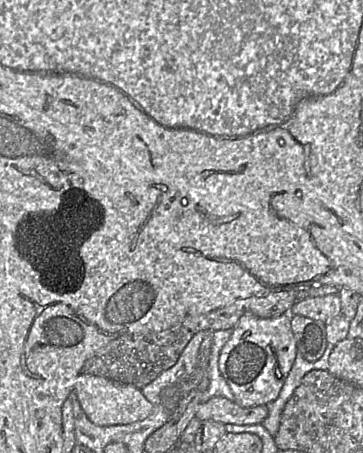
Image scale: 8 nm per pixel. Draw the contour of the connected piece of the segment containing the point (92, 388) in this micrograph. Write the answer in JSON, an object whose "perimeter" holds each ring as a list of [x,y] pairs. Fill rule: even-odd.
{"perimeter":[[[82,372],[73,390],[90,421],[98,426],[130,424],[146,419],[153,412],[153,404],[143,395],[141,388],[122,384],[105,377]]]}

